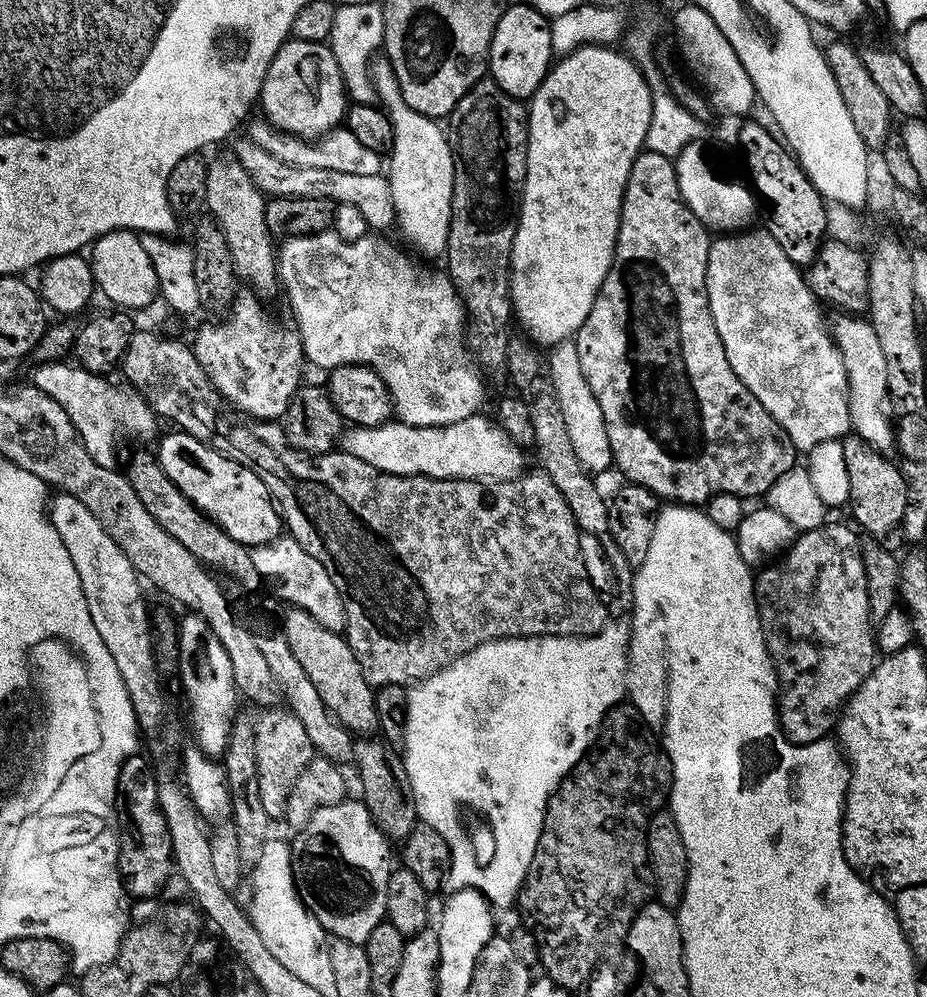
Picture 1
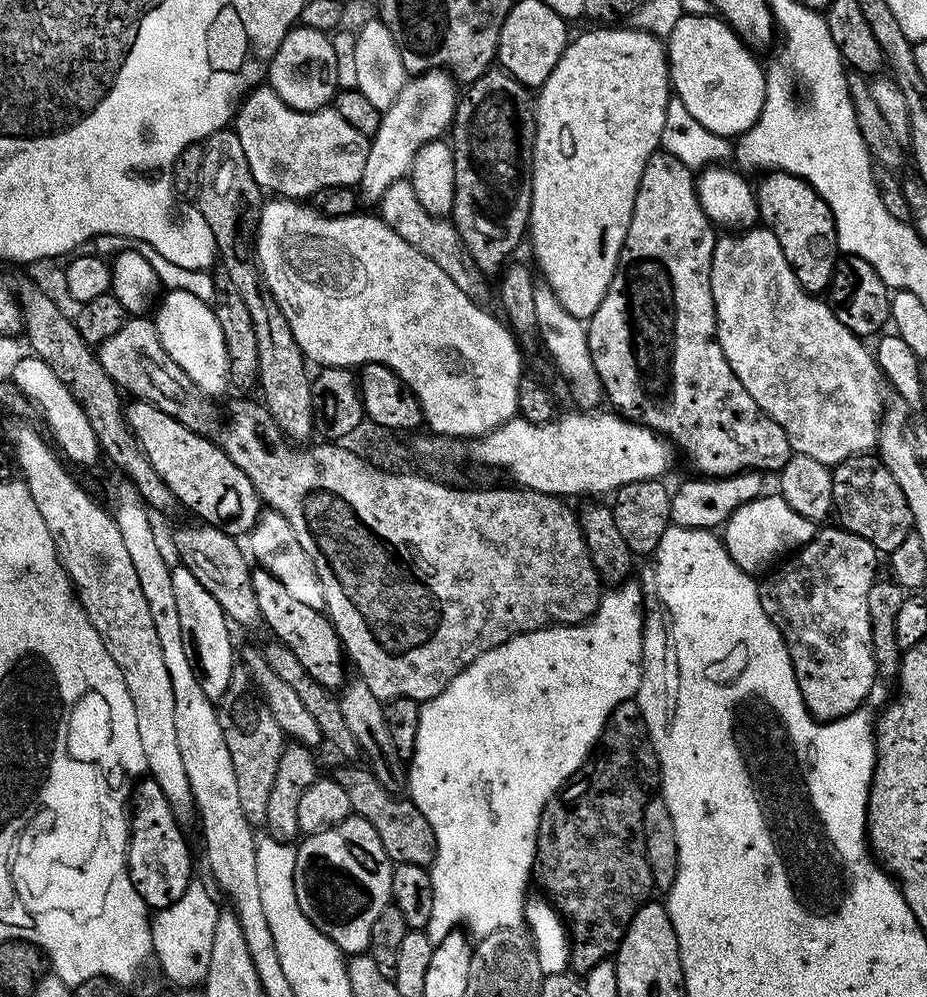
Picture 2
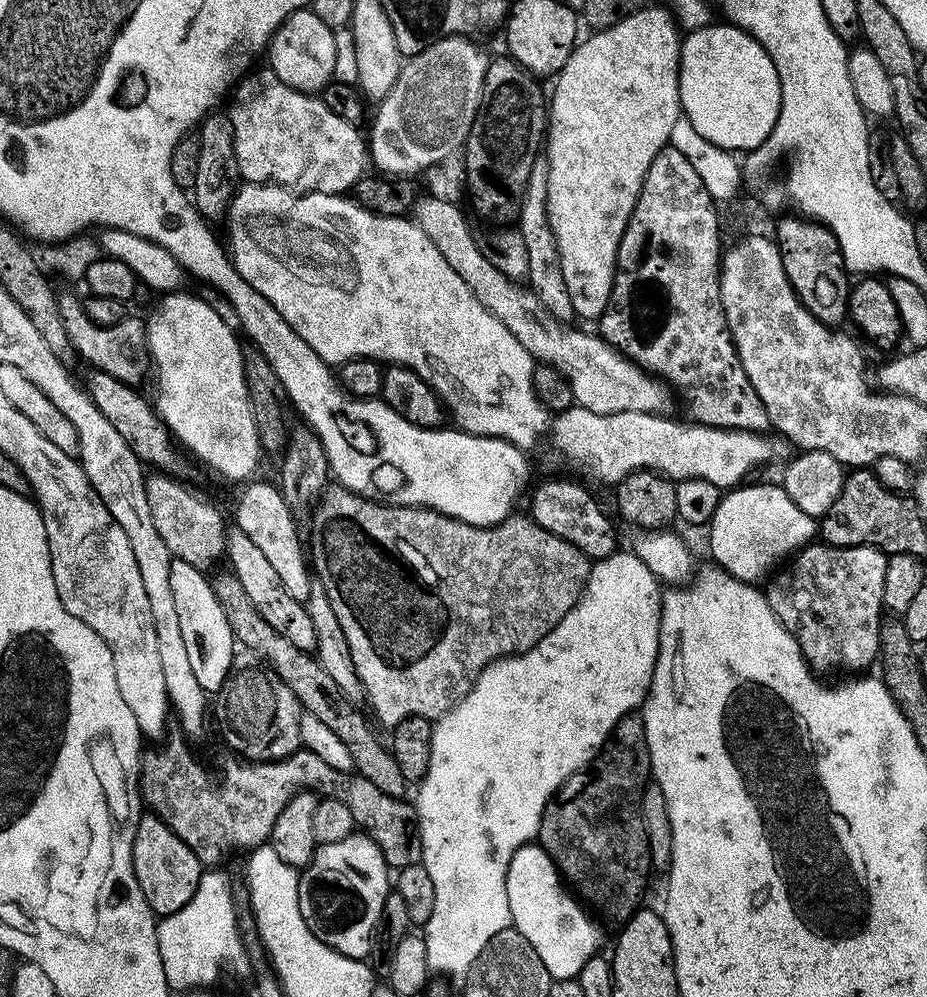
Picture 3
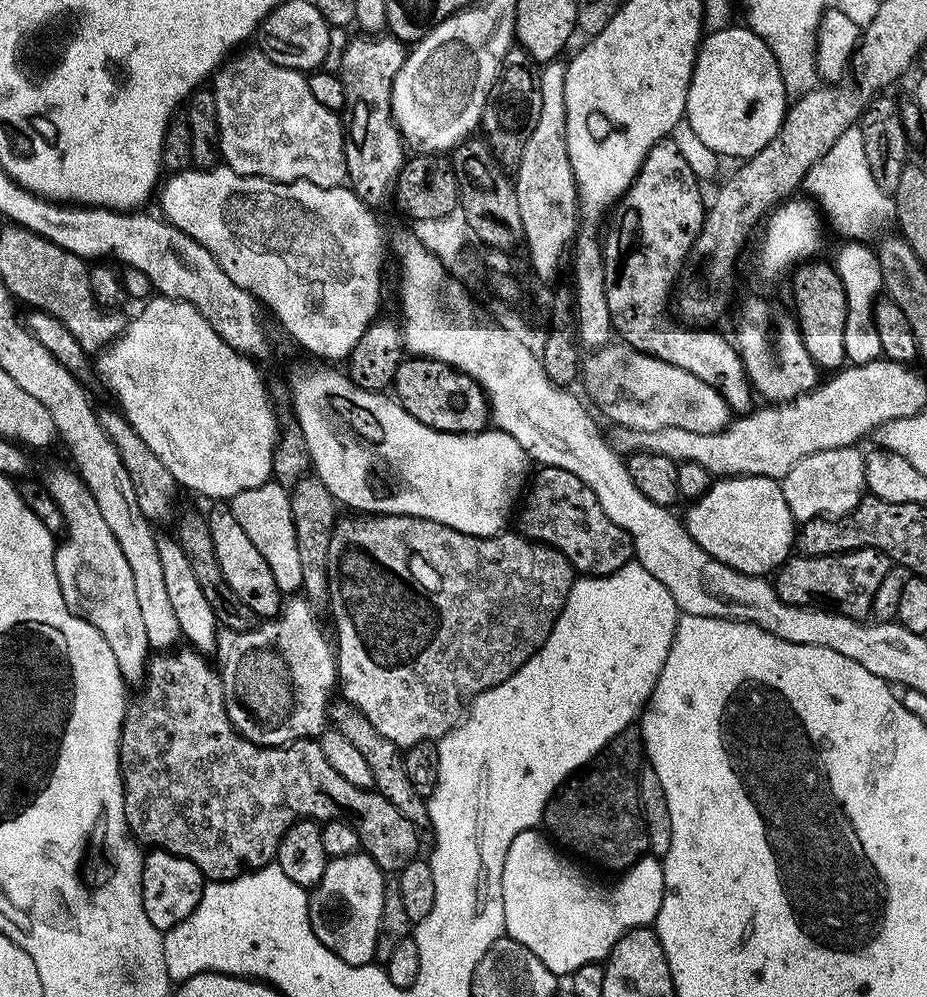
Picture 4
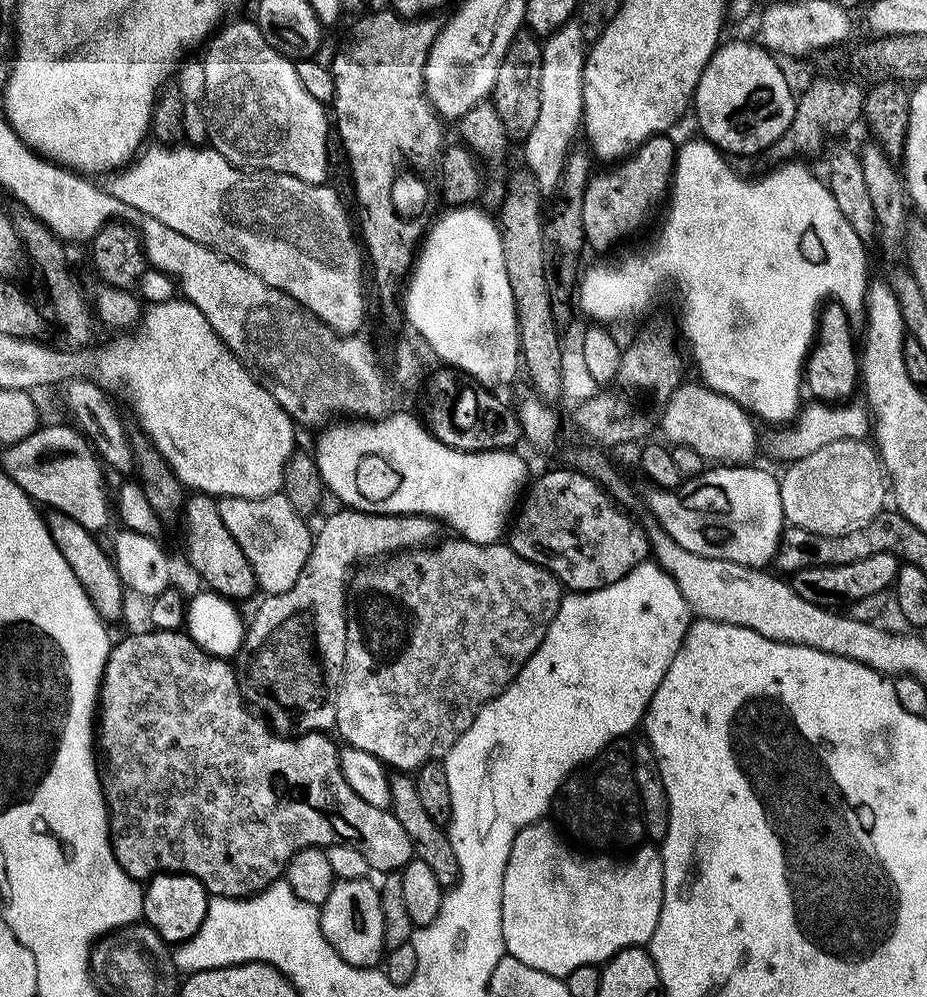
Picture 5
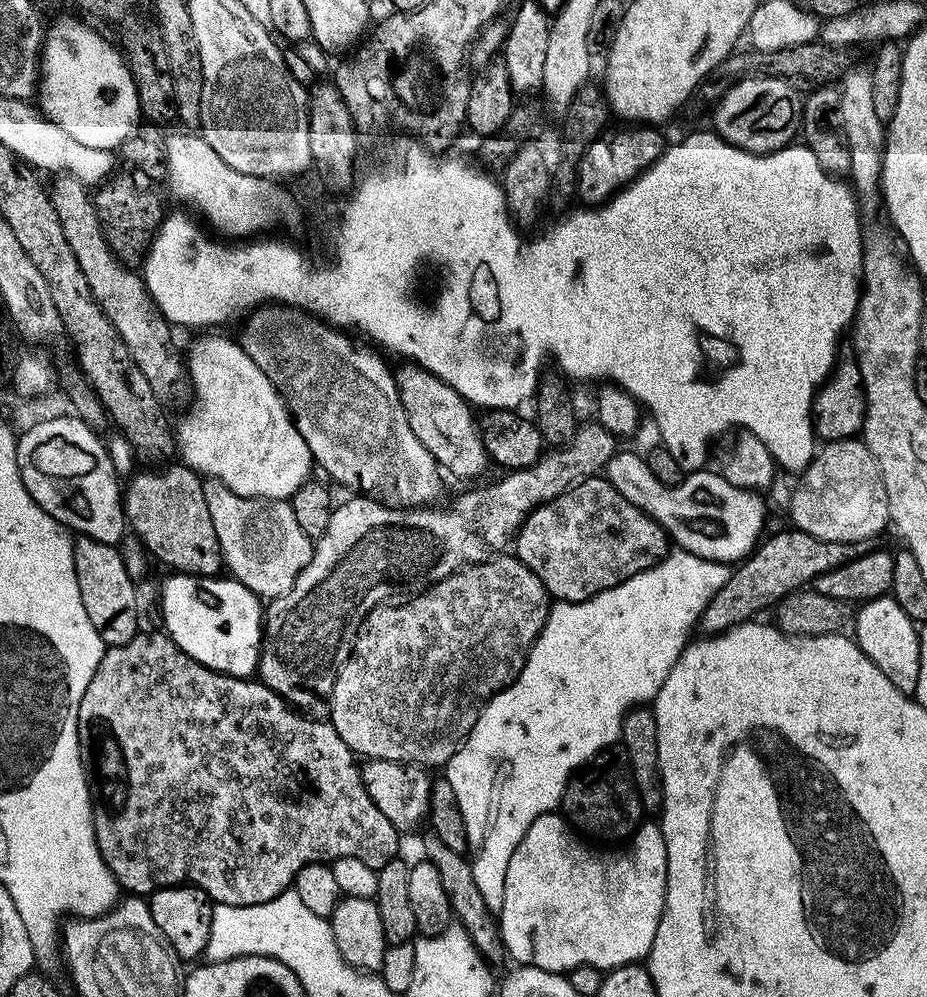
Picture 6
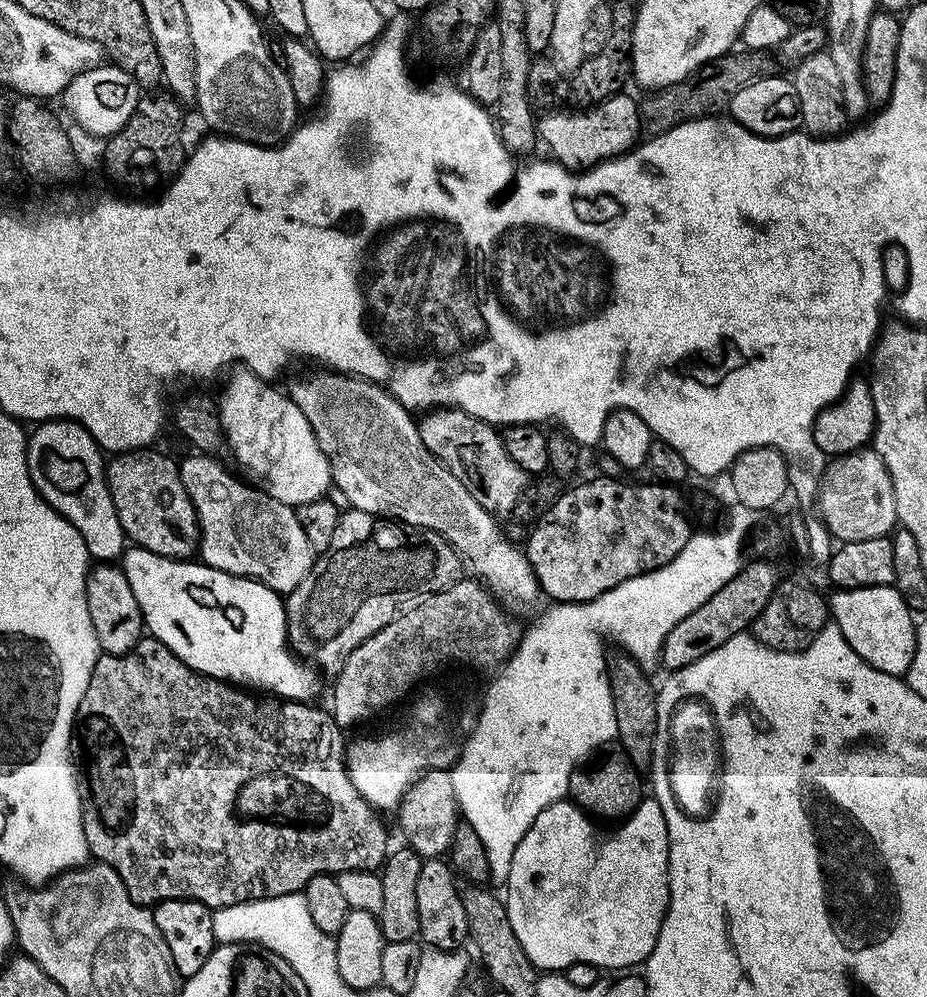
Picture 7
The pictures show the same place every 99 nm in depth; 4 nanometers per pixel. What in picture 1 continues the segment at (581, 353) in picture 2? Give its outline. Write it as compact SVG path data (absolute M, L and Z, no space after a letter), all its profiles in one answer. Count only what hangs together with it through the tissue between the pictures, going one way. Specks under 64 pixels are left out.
M575 343L555 345L547 353L546 359L552 385L558 394L558 403L562 405L562 414L566 417L566 430L570 430L570 446L574 446L574 454L578 454L578 462L589 474L604 472L608 467L611 469L614 461L610 438L606 434L606 422L602 418L602 406L598 406L598 398L594 398L594 390L590 390L586 374L582 374Z

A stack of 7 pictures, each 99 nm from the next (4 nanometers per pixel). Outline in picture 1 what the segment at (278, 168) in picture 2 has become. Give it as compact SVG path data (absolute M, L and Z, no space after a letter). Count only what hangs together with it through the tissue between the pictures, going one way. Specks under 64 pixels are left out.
M263 118L254 120L247 125L247 128L249 127L246 132L247 139L290 166L317 168L318 170L342 170L345 174L381 175L381 153L370 150L367 146L362 146L362 142L358 142L358 138L354 138L354 134L350 134L350 130L346 126L332 129L331 133L319 142L301 142L299 139L277 134L270 127L268 121Z

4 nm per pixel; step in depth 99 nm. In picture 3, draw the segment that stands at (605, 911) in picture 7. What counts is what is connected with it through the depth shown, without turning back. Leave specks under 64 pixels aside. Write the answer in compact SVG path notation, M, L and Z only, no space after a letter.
M539 843L523 844L510 858L506 874L506 898L510 902L511 927L518 929L522 938L526 938L526 942L530 942L534 950L538 950L538 958L542 958L542 966L546 966L553 981L573 979L582 970L582 966L586 966L589 958L601 951L599 926L580 909L581 901L566 887L556 869L556 863L548 857Z

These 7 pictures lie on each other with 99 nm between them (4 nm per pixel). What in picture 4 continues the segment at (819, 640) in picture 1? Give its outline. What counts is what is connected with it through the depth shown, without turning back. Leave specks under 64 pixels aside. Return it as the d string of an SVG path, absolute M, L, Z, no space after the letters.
M873 548L853 552L837 552L834 556L801 556L792 554L774 572L774 587L782 602L799 608L823 608L840 612L855 620L871 613L874 594L882 586L882 578L894 565L886 554Z

